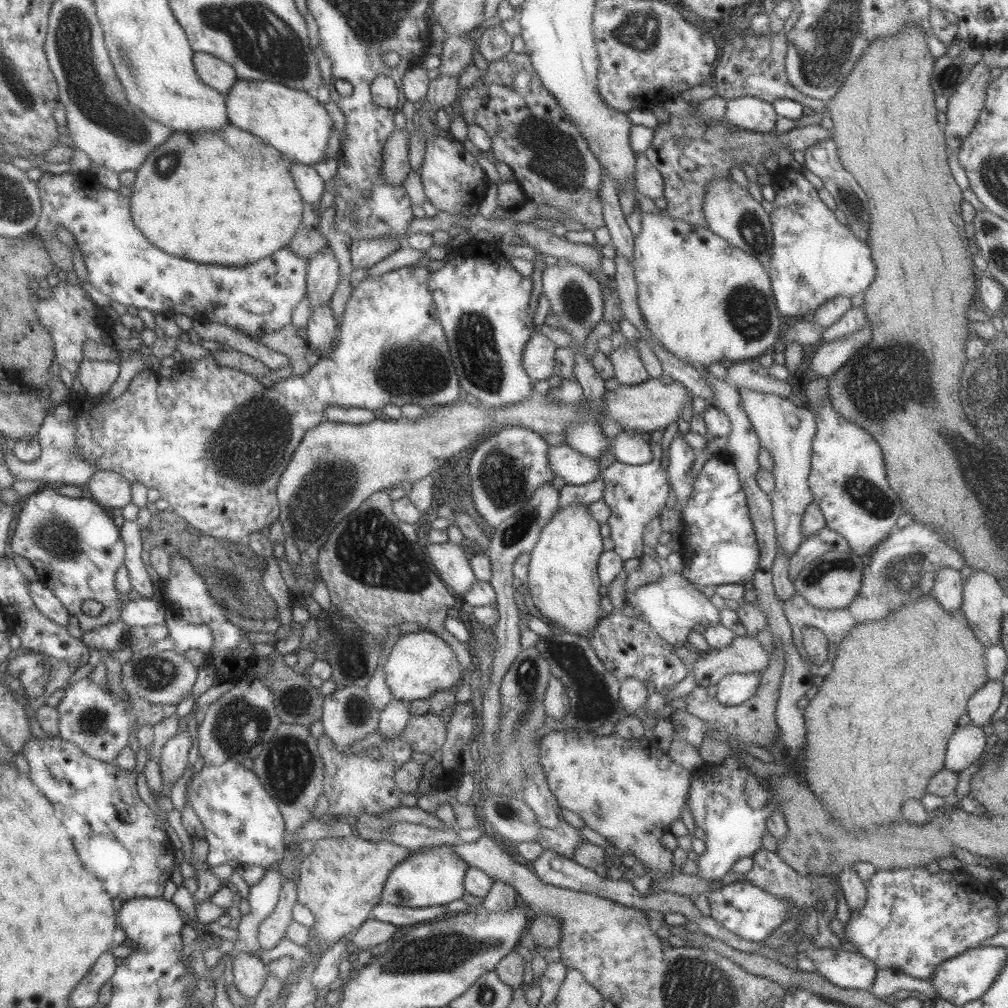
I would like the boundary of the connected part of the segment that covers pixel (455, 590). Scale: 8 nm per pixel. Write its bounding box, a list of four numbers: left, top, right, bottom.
[425,540,476,596]

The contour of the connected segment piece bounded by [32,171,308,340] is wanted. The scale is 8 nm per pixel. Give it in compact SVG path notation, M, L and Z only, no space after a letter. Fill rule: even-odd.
M72 171L61 174L53 174L50 172L42 172L39 179L36 181L37 192L40 200L40 214L32 232L37 236L37 238L43 242L47 239L47 236L56 236L56 230L58 226L62 226L63 229L69 231L73 235L75 243L81 253L83 261L85 263L85 268L87 269L87 281L91 285L92 289L97 289L113 300L121 304L123 307L133 307L139 311L141 309L147 309L153 314L163 314L165 317L172 317L176 314L183 314L191 319L197 318L197 316L203 316L210 323L223 324L229 328L235 328L239 330L241 334L253 338L262 336L263 334L269 334L270 332L277 332L281 330L284 326L291 323L291 313L294 311L299 301L306 295L306 269L308 260L297 256L297 253L291 252L287 247L277 250L275 253L271 253L253 264L245 264L245 266L213 266L209 264L197 264L197 262L191 262L191 260L183 260L179 258L173 258L169 254L155 248L151 245L145 236L141 235L141 231L137 231L133 221L131 220L129 214L129 199L119 193L117 190L110 190L109 188L101 185L97 181L96 177L91 172L81 171L79 174L74 174Z

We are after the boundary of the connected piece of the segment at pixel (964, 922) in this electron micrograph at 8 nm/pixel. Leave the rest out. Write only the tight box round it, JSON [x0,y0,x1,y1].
[844,866,997,980]

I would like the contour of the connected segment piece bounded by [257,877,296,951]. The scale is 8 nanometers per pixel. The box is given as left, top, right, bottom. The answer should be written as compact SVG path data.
M284 878L279 898L273 910L258 924L257 942L261 950L269 950L285 936L292 921L292 908L296 903L296 885L293 878Z

